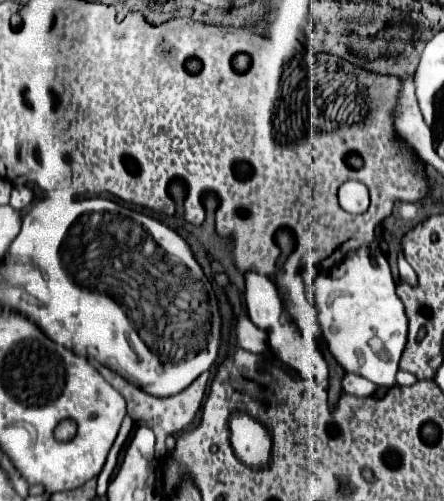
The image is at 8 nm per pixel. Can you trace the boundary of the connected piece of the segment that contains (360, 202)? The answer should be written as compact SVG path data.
M346 181L338 191L338 201L348 213L364 213L370 205L368 187L360 181Z

